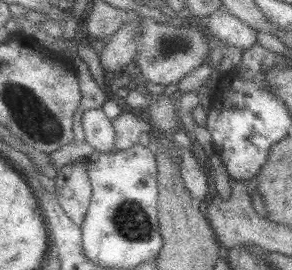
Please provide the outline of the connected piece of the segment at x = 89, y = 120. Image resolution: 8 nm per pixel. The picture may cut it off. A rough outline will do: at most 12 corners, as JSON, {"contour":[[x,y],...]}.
{"contour":[[105,109],[83,118],[86,140],[101,153],[113,153],[119,135]]}

